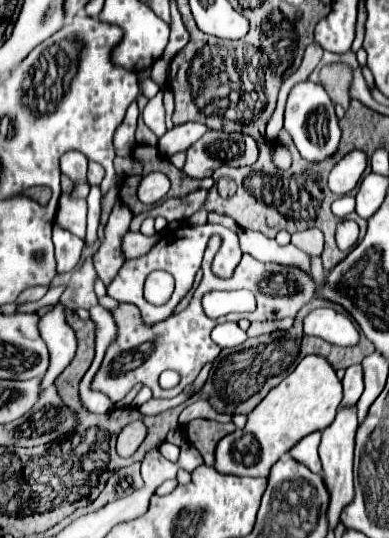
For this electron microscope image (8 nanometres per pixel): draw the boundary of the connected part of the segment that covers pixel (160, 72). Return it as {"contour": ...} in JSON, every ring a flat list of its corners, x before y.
{"contour":[[158,59,154,65,152,65,152,81,154,83,164,83,168,79,168,71,170,71,170,63]]}

